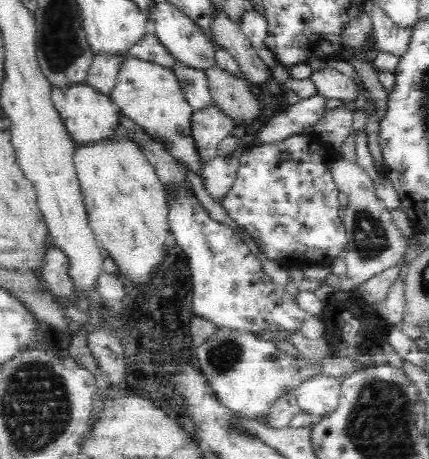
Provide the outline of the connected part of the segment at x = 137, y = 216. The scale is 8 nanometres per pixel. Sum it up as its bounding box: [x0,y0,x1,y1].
[72,125,169,283]

